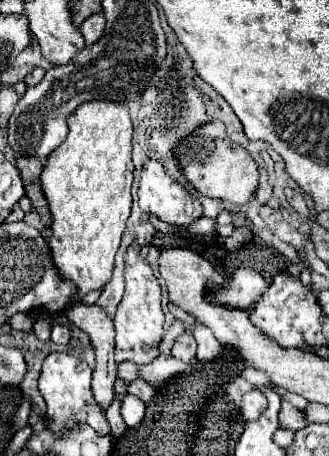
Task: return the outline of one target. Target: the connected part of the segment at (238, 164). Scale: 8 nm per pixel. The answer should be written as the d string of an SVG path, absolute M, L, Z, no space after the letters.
M208 122L198 126L192 134L180 140L180 144L174 148L174 154L180 162L180 168L186 180L200 194L208 198L216 198L216 200L224 200L232 204L246 204L258 186L256 162L242 146L236 146L226 136L222 122Z

